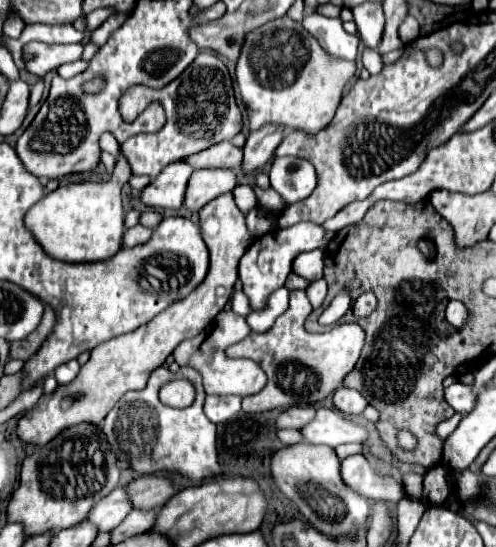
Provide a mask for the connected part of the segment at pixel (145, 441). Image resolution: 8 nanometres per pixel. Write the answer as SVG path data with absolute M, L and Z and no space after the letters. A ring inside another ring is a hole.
M161 365L151 373L145 389L125 393L125 397L113 407L113 411L109 411L109 415L103 419L103 431L107 435L107 441L111 441L111 447L115 449L119 459L129 461L131 469L135 469L137 473L179 471L181 475L193 481L201 481L205 477L221 473L215 449L217 429L203 415L203 403L205 403L205 391L201 383L201 373L197 369L181 367L177 373L171 373L167 365ZM179 377L193 381L197 397L193 405L187 409L165 407L159 401L157 391L163 383Z

